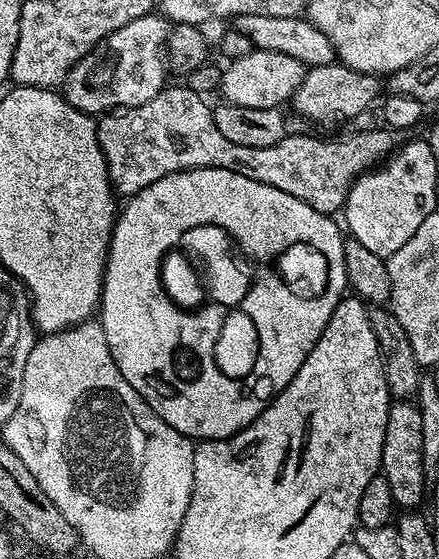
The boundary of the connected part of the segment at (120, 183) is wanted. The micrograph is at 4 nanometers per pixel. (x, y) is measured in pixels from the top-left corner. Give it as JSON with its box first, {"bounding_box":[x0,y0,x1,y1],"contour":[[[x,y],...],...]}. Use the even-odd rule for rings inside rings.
{"bounding_box":[96,84,397,215],"contour":[[[183,84],[176,85],[173,89],[169,87],[161,88],[158,95],[154,95],[154,99],[150,99],[146,103],[136,108],[125,108],[123,111],[117,112],[115,115],[104,115],[96,122],[96,138],[102,147],[102,155],[108,164],[108,177],[112,180],[112,188],[121,198],[127,199],[135,195],[138,191],[142,191],[146,187],[150,187],[150,183],[154,183],[158,179],[162,179],[171,173],[180,173],[183,169],[225,169],[226,171],[234,171],[238,175],[246,175],[246,179],[254,179],[258,183],[266,183],[270,187],[278,187],[278,191],[286,191],[286,195],[294,195],[294,199],[302,199],[302,203],[306,203],[310,207],[314,207],[314,211],[319,213],[327,213],[336,215],[344,208],[344,201],[348,198],[348,187],[358,177],[364,176],[365,173],[377,168],[397,148],[397,134],[393,130],[385,127],[375,129],[374,131],[362,131],[361,133],[348,133],[344,137],[336,137],[333,141],[323,141],[320,137],[292,137],[286,135],[278,143],[274,143],[274,147],[238,147],[238,143],[230,143],[230,139],[224,138],[219,133],[218,127],[214,127],[214,119],[212,118],[212,105],[209,104],[201,94],[190,91]]]}

